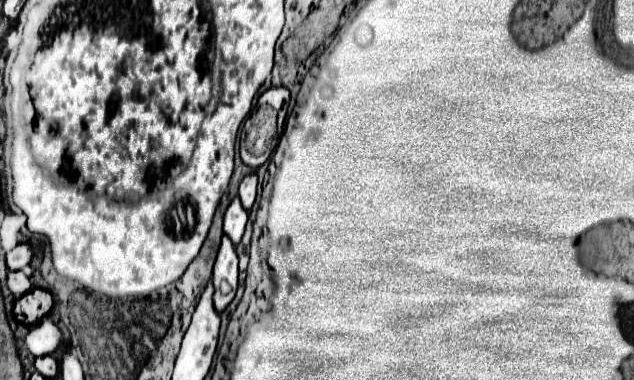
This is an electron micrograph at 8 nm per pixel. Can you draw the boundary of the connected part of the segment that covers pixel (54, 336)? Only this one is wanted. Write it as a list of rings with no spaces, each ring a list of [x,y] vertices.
[[[44,316],[40,324],[32,326],[24,338],[24,344],[32,356],[46,356],[56,352],[62,346],[62,332],[52,322],[52,318]]]

